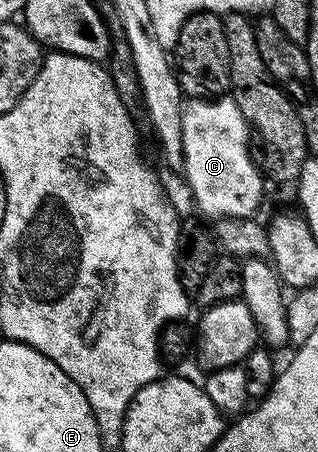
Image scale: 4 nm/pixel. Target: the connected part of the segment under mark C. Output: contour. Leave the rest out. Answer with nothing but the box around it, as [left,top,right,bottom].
[182,97,266,219]

